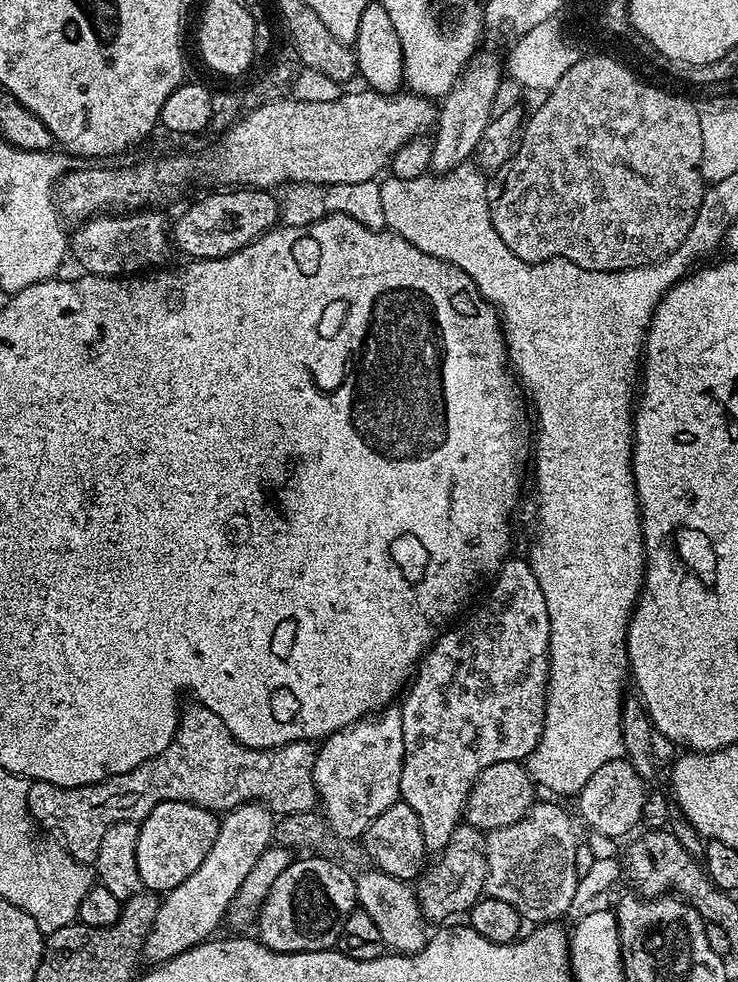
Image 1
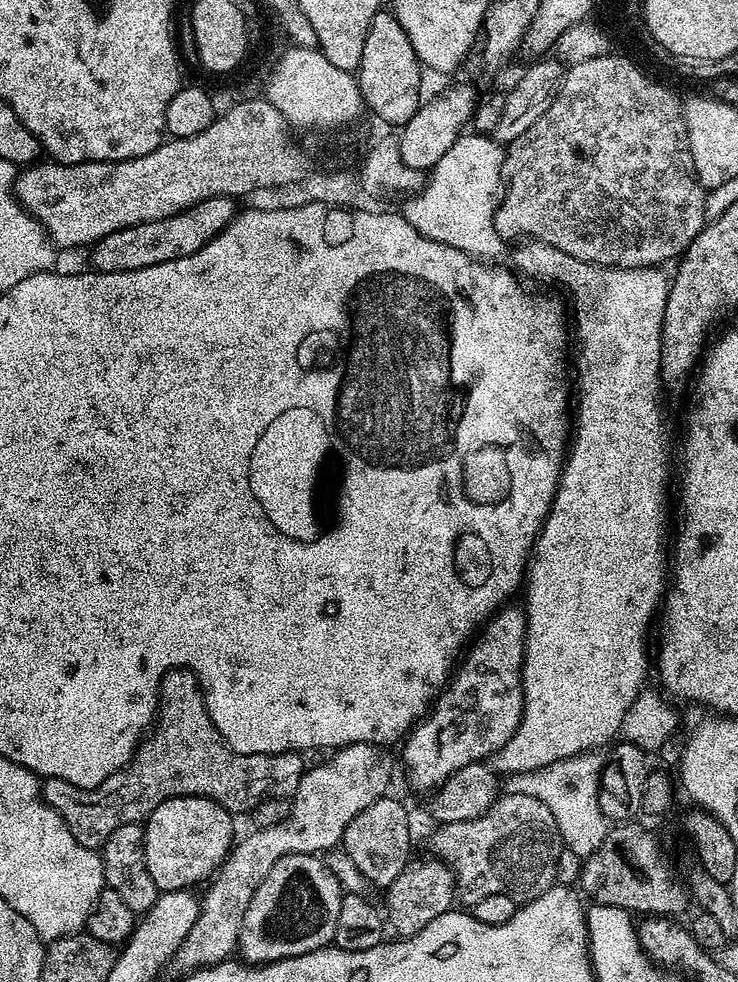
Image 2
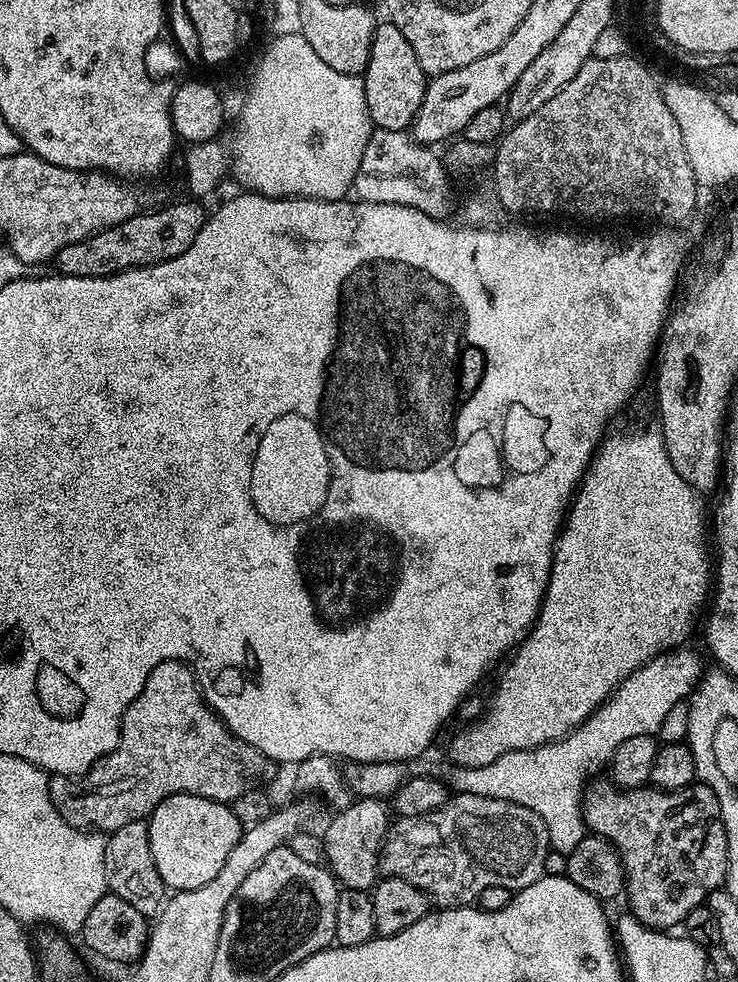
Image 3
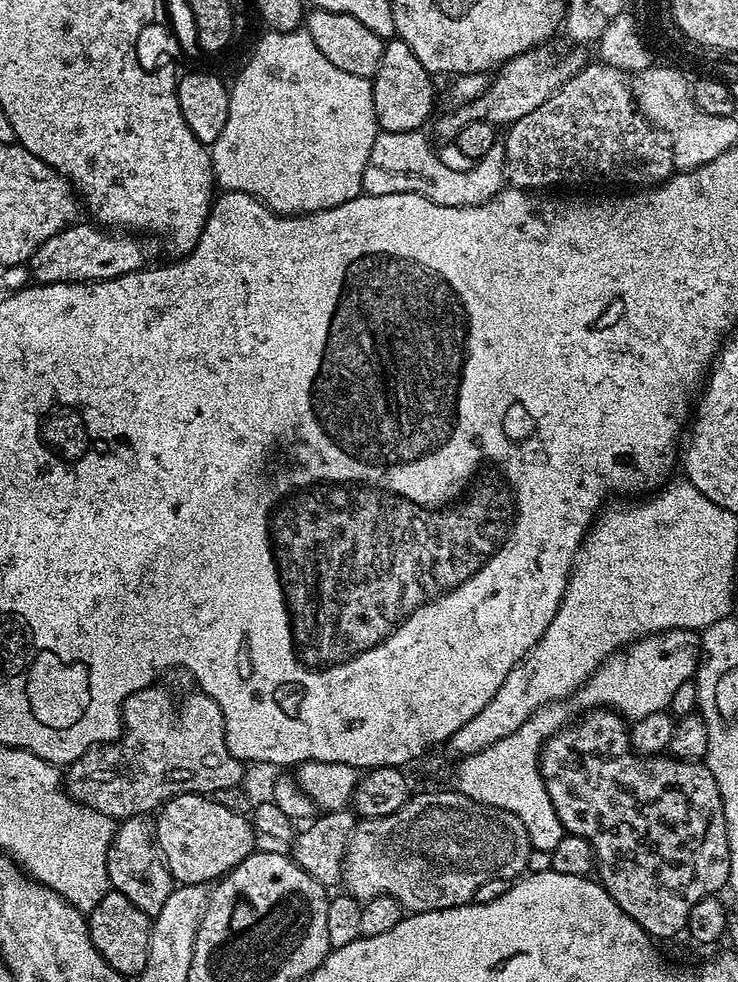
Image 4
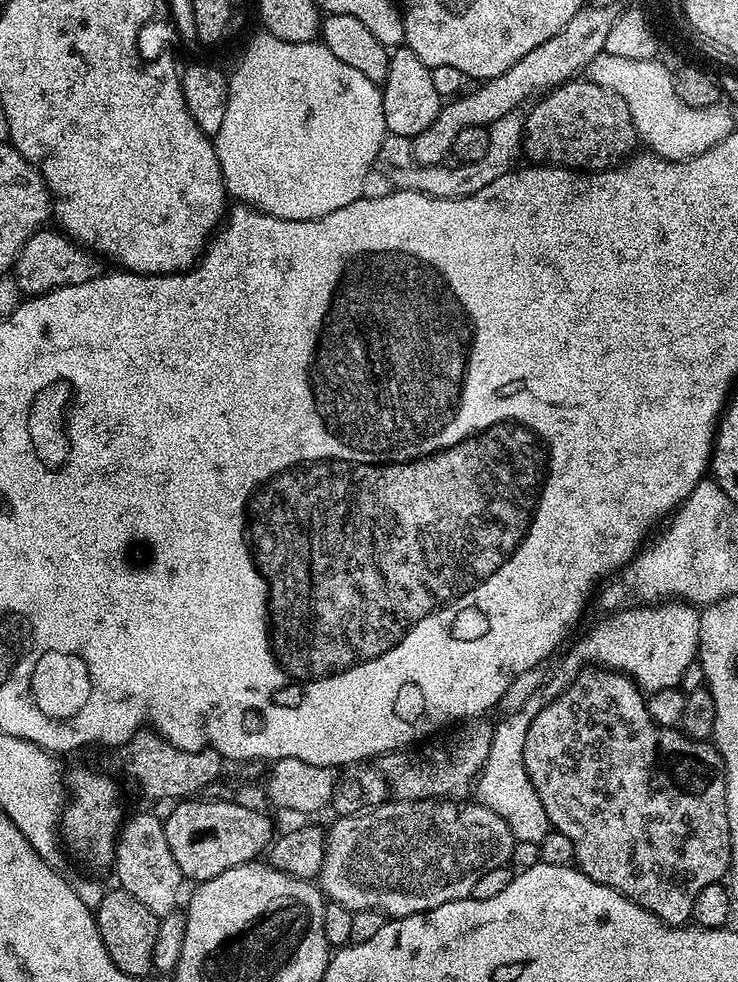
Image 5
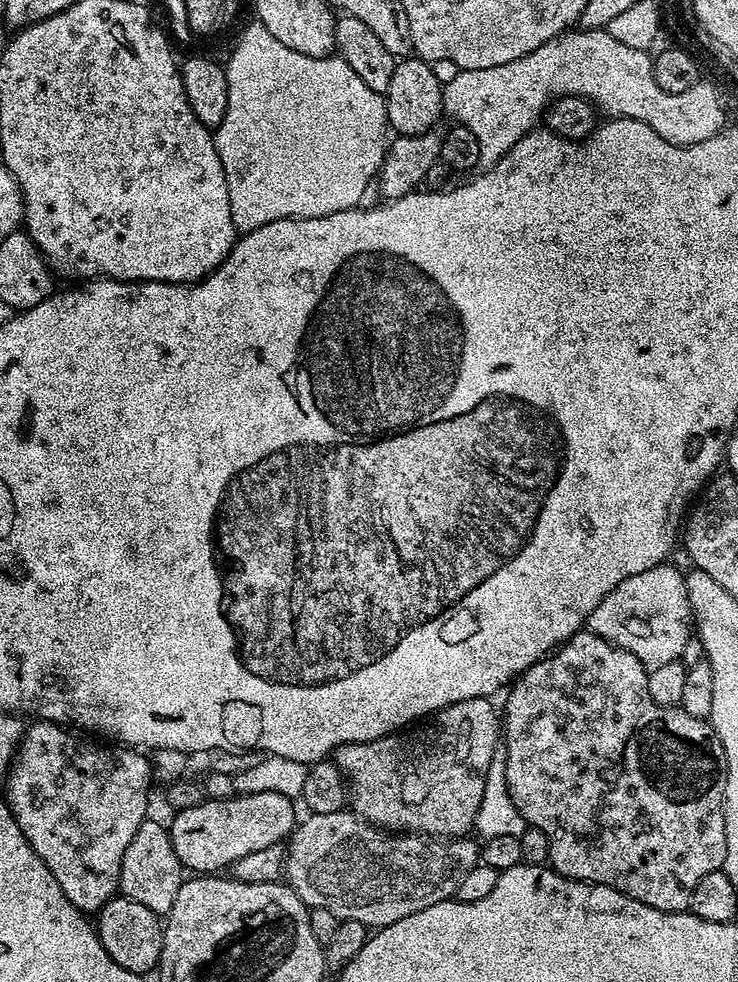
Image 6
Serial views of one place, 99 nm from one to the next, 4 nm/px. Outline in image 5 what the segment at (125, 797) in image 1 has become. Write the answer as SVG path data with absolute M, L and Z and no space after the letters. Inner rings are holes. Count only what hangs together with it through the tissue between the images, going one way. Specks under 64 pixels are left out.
M141 730L134 733L122 745L120 768L140 787L144 796L152 800L179 801L181 798L191 797L207 784L221 779L220 771L226 767L219 752L205 750L202 752L187 752L178 750L170 742L166 742L156 732Z

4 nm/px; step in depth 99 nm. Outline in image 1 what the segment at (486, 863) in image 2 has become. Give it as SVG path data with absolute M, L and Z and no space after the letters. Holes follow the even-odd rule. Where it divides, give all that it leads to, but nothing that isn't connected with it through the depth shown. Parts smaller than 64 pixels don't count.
M537 802L518 822L487 833L487 895L510 902L525 921L552 922L573 907L577 887L576 832L572 820L556 804Z

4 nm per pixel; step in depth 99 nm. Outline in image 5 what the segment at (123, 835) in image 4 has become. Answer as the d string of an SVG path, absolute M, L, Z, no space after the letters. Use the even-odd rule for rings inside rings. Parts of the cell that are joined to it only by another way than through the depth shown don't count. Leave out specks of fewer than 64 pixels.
M136 812L125 819L116 838L115 868L115 883L138 898L146 910L161 918L177 911L176 899L180 896L182 877L178 862L174 862L174 854L170 854L170 842L166 842L164 820L161 817L156 817L152 812Z

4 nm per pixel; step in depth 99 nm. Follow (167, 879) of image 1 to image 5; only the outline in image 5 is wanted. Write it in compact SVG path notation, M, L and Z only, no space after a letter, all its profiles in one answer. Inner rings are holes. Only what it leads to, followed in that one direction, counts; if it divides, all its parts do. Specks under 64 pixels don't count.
M184 798L173 808L176 809L164 820L164 833L166 842L170 842L170 854L174 854L174 862L178 862L185 881L209 880L222 874L222 870L253 863L274 836L264 812L246 809L233 801L205 803L197 798Z

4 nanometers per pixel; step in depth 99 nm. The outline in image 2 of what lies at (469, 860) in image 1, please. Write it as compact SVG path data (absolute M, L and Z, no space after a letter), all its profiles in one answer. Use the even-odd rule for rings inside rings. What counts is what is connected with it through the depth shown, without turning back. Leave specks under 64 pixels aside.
M439 858L432 860L409 859L408 865L394 878L394 882L386 889L388 908L386 920L397 937L413 936L429 922L434 922L442 914L453 911L457 899L456 878L451 868Z

